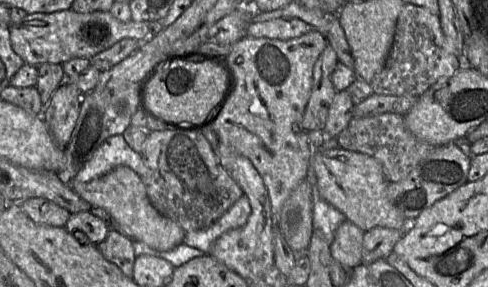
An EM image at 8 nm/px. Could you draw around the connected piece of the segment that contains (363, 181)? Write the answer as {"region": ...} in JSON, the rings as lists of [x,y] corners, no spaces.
{"region":[[[340,146],[318,148],[313,151],[310,166],[316,175],[320,196],[364,232],[375,227],[400,231],[407,229],[409,222],[388,199],[389,181],[384,176],[380,162],[375,158]]]}

